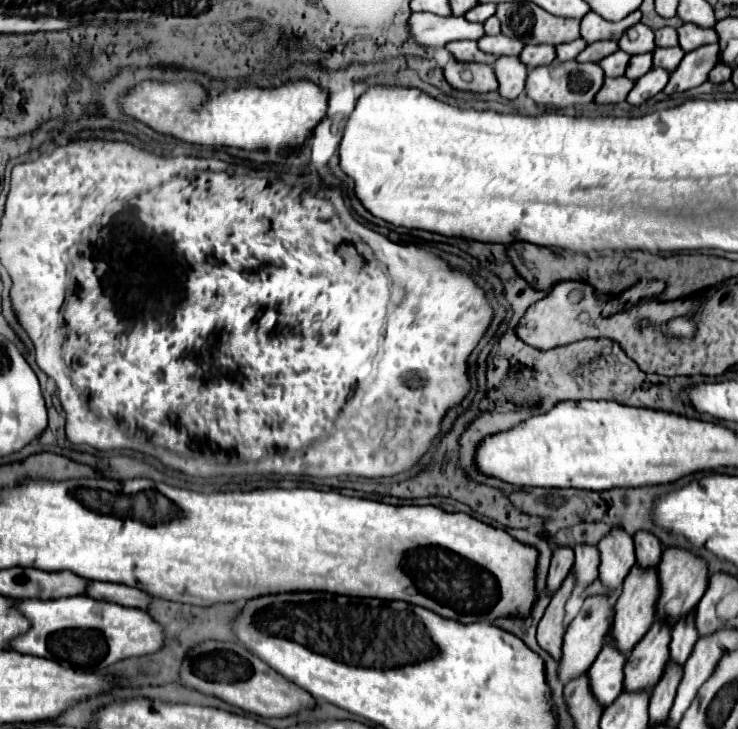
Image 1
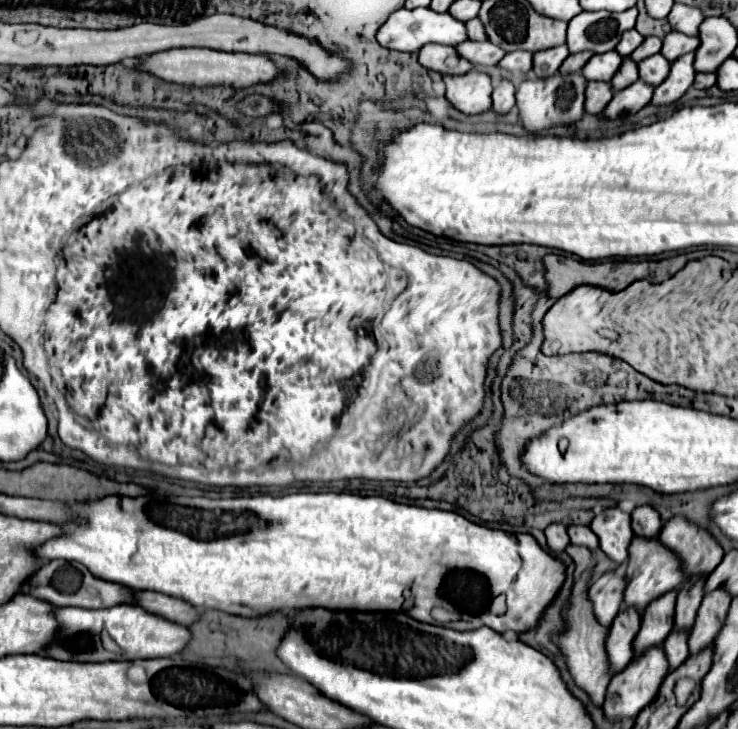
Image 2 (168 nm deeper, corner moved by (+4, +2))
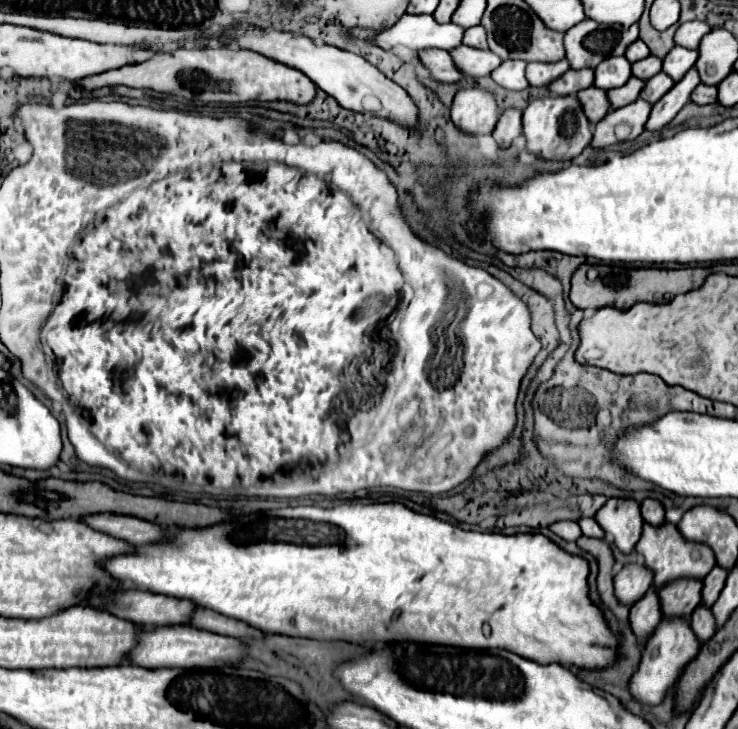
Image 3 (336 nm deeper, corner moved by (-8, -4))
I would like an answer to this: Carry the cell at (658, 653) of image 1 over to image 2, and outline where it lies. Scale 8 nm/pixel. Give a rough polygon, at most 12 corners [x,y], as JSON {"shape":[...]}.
{"shape":[[676,590],[656,598],[642,614],[634,656],[664,644],[674,628]]}

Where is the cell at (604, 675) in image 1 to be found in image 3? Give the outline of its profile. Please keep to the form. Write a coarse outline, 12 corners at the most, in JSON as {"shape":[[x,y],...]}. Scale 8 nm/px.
{"shape":[[658,590],[630,610],[632,630],[646,640],[662,620]]}

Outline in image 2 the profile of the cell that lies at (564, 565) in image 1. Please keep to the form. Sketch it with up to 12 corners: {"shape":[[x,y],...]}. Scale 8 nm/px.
{"shape":[[550,524],[546,532],[552,552],[564,552],[570,544],[566,526]]}

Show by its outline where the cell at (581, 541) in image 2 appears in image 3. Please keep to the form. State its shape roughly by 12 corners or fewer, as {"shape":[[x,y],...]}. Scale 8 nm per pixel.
{"shape":[[594,518],[578,520],[582,534],[604,538],[604,530]]}

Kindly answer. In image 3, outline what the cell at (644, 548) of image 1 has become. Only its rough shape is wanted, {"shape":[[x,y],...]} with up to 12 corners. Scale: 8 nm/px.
{"shape":[[642,500],[642,518],[652,526],[664,522],[664,506]]}

